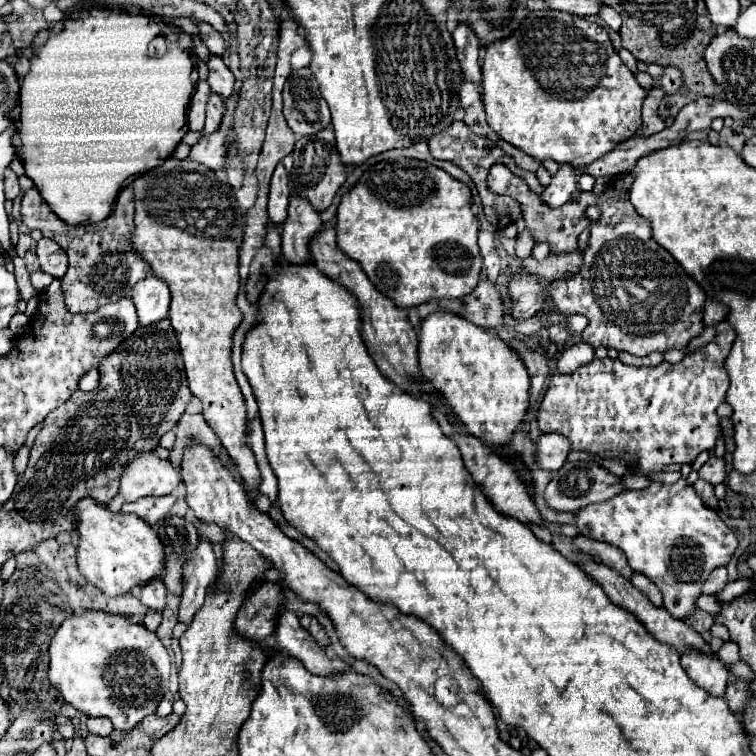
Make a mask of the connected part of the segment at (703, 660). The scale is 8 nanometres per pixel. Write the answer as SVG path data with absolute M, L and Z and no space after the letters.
M686 651L680 655L684 671L710 695L722 697L728 683L726 665L714 655L704 655L702 651Z

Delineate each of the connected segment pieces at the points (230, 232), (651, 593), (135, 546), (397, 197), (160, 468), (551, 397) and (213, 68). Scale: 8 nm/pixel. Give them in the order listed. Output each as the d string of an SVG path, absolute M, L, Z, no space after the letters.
M214 171L206 173L166 173L166 175L140 175L132 183L136 193L136 229L134 249L144 261L152 265L152 271L164 279L172 293L170 321L178 335L188 387L194 397L202 403L202 415L210 429L218 435L222 447L238 467L246 493L256 493L260 487L260 471L252 449L246 443L246 403L236 383L232 367L232 337L236 327L242 323L242 313L236 305L240 291L238 275L238 249L244 237L244 215L236 203L232 187L220 179Z
M636 573L636 575L632 577L632 585L634 585L636 589L640 589L640 591L642 591L642 593L644 593L656 607L662 605L662 593L660 593L660 589L658 589L648 577Z
M80 499L76 505L76 531L80 535L78 543L78 569L80 573L98 589L102 589L108 597L118 597L130 593L134 587L140 587L142 583L150 583L152 579L160 579L164 573L164 545L158 537L158 533L144 523L144 519L136 515L124 515L124 513L112 513L106 507L100 507L92 499Z
M398 159L398 161L394 161L394 163L382 161L382 163L374 165L372 171L366 171L366 173L360 177L358 185L342 197L340 207L338 207L338 215L336 215L336 219L338 219L338 223L336 223L338 247L340 247L350 259L358 261L358 263L362 265L364 273L368 275L368 279L372 281L372 285L374 285L382 295L390 297L400 309L416 307L416 305L420 305L420 303L426 303L426 301L432 301L432 299L442 299L442 297L446 297L446 299L462 299L462 295L470 295L470 293L472 293L472 289L474 289L476 283L480 281L480 271L482 271L482 257L480 257L480 251L478 251L478 219L476 219L474 213L470 211L470 207L472 207L470 199L472 199L470 189L468 189L464 183L452 179L446 171L442 171L442 169L438 169L438 167L428 165L426 169L424 169L424 167L418 169L418 167L416 167L416 159Z
M154 453L136 455L136 459L124 467L120 495L124 501L136 501L150 495L162 497L170 495L180 481L180 473L172 467L170 461L164 461Z
M728 321L718 323L716 329L718 335L712 343L676 365L664 361L656 367L632 367L620 359L594 357L574 373L554 375L538 411L540 431L568 437L572 449L622 459L644 475L658 473L672 463L692 465L702 451L714 451L718 437L722 437L716 409L726 399L724 359L736 331Z
M214 55L208 61L208 69L210 69L208 83L212 87L212 93L220 95L224 101L230 99L234 93L234 75L230 73L230 69L224 65L220 57L214 57Z

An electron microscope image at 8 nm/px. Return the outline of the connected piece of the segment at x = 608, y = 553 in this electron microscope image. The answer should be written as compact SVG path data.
M578 535L578 537L574 539L574 545L578 547L578 551L582 551L582 553L586 553L586 555L592 555L598 563L604 563L604 565L608 565L610 569L618 571L622 577L630 579L630 577L634 575L632 567L630 567L628 561L626 561L624 551L620 551L618 547L608 545L608 543L602 543L602 541L588 539L588 537L584 537L584 535Z

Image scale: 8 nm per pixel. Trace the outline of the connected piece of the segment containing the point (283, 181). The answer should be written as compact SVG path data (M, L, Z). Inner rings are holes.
M280 163L272 175L270 183L270 199L268 199L268 217L270 221L284 223L288 217L288 203L290 203L290 187L288 187L288 173Z

